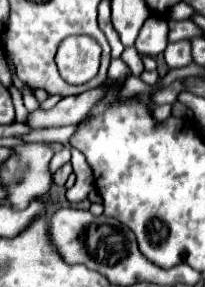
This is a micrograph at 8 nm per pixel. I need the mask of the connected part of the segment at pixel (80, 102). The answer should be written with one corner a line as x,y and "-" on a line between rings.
104,86
82,92
78,96
66,96
52,110
38,108
36,112
32,112
28,116
28,124
34,128
52,128
52,126
56,128
56,126
76,124
82,118
86,118
88,112
96,106
96,102
100,102
100,98
104,96
106,96

